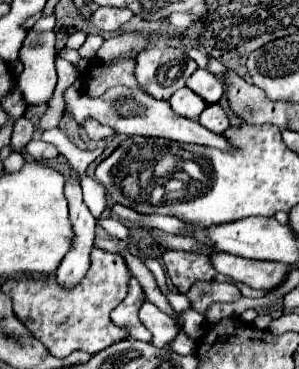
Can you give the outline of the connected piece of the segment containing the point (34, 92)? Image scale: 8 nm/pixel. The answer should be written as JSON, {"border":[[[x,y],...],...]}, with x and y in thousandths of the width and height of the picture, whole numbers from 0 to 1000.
{"border":[[[100,81],[87,92],[80,125],[67,130],[80,190],[60,206],[60,238],[94,282],[161,282],[174,271],[194,222],[181,152],[181,87]]]}

